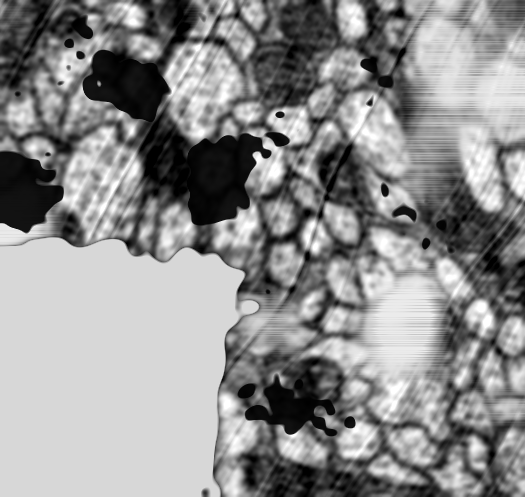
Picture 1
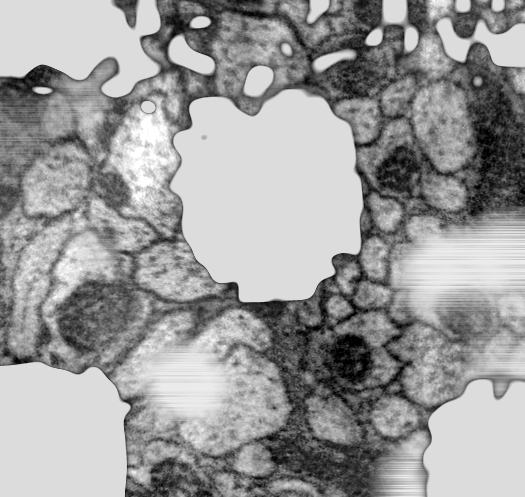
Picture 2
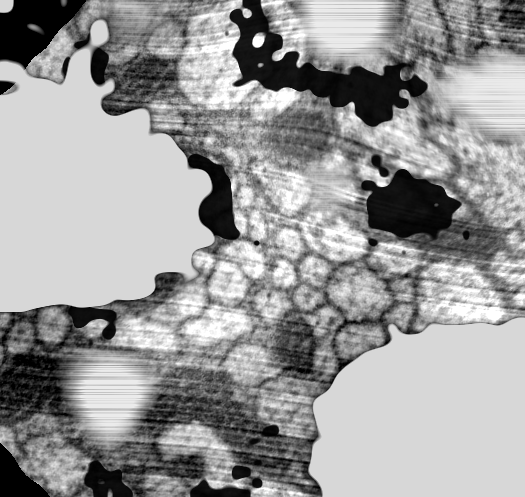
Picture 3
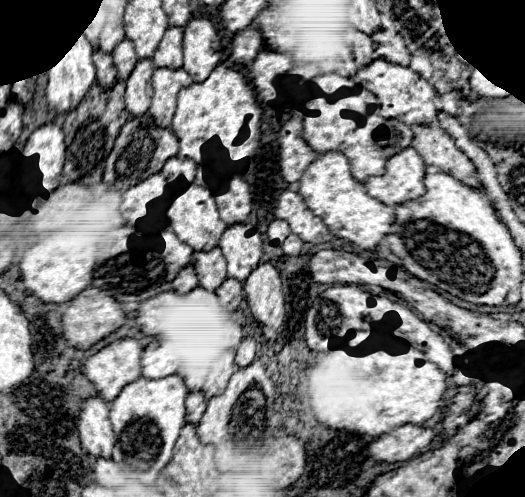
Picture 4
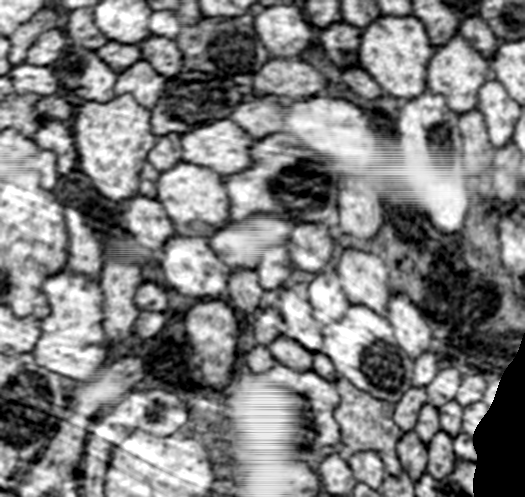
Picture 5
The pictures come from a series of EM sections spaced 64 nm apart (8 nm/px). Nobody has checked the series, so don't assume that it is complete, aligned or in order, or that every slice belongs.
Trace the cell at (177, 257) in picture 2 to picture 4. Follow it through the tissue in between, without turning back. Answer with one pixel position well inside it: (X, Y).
(354, 217)

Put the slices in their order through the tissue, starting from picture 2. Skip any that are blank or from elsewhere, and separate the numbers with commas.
2, 1, 3, 5, 4

